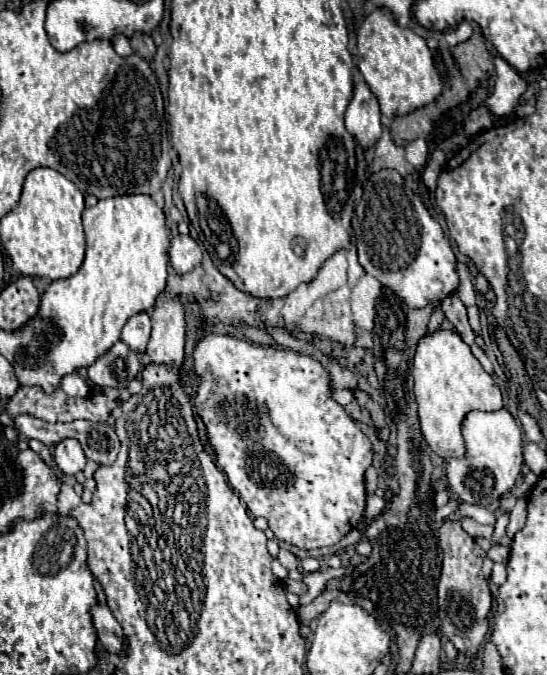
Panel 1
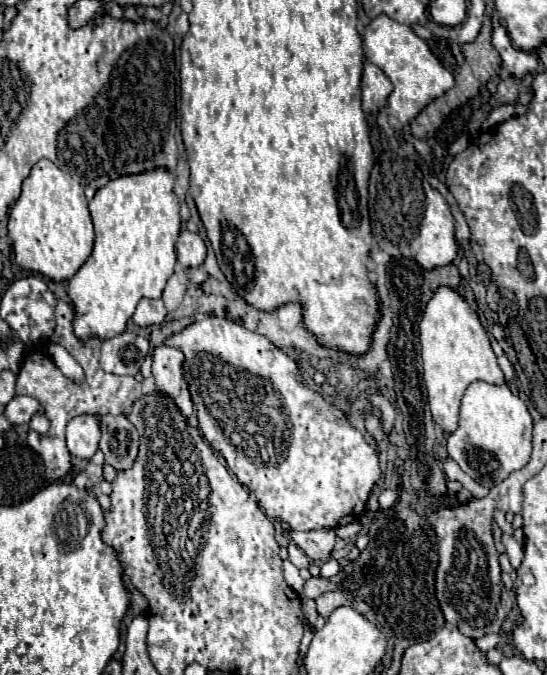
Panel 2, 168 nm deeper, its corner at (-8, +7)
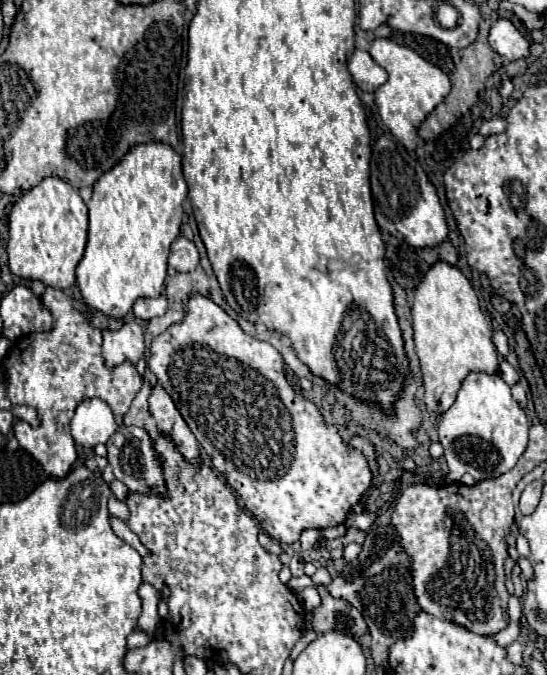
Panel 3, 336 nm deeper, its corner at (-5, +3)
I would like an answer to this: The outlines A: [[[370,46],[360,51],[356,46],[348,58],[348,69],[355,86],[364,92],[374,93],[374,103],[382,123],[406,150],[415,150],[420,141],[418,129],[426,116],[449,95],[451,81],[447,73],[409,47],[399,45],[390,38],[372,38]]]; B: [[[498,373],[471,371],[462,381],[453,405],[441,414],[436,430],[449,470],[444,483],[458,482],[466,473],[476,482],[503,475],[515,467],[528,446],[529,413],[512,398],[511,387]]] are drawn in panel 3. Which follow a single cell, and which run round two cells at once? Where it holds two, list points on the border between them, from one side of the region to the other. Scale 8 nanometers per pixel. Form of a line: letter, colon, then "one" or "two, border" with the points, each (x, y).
A: two, border (366, 48), (371, 58), (387, 73), (386, 80), (373, 92)
B: one

